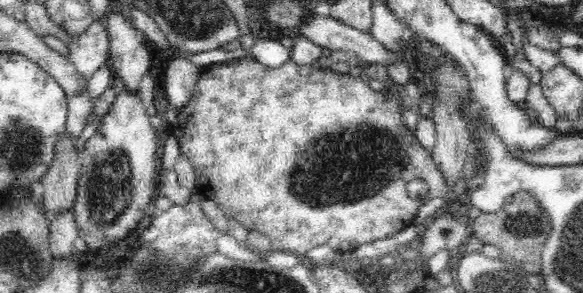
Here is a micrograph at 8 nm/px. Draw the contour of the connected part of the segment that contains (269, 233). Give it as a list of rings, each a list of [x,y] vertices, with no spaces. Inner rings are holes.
[[[253,57],[234,58],[208,65],[194,86],[192,99],[179,109],[177,122],[171,126],[171,132],[178,138],[181,153],[186,154],[196,172],[196,193],[212,199],[228,219],[235,219],[248,230],[248,233],[258,231],[269,238],[274,249],[301,258],[318,245],[328,245],[336,252],[349,254],[360,245],[391,239],[400,234],[400,231],[407,229],[408,225],[413,225],[418,207],[424,205],[424,201],[432,201],[436,197],[442,197],[446,201],[449,199],[456,201],[462,195],[470,194],[471,188],[464,182],[462,174],[456,182],[448,182],[446,174],[435,164],[433,152],[424,148],[418,142],[415,132],[404,125],[402,104],[396,90],[386,91],[384,87],[382,91],[376,93],[368,87],[368,84],[366,79],[362,81],[350,74],[340,75],[340,71],[332,73],[330,68],[325,69],[322,66],[316,69],[312,64],[300,65],[290,59],[275,68],[266,67]],[[416,178],[424,179],[428,184],[429,192],[423,199],[412,199],[406,194],[406,185]]]

